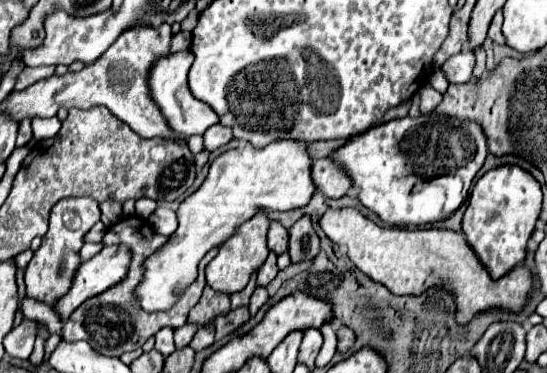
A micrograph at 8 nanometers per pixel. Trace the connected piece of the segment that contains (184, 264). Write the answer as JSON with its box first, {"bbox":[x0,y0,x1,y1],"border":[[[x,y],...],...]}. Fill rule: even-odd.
{"bbox":[135,139,317,313],"border":[[[291,139],[269,143],[263,149],[255,149],[247,143],[245,147],[223,153],[211,165],[203,185],[179,205],[177,231],[145,261],[143,281],[135,291],[141,309],[147,313],[169,309],[177,301],[177,293],[197,279],[197,265],[205,253],[227,241],[235,229],[257,211],[291,211],[305,207],[317,191],[309,167],[313,167],[313,159],[307,153],[307,143],[293,143]]]}

